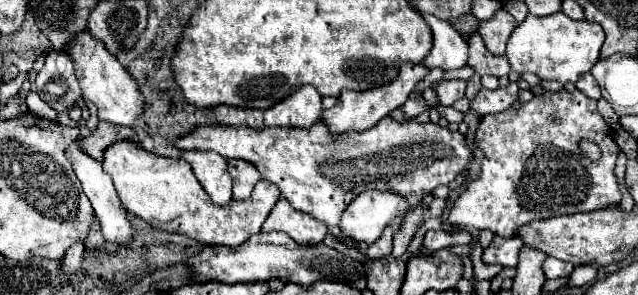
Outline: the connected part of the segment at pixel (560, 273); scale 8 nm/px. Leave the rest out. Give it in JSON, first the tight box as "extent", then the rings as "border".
{"extent":[544,257,574,279],"border":[[[548,257],[544,261],[544,275],[546,275],[546,279],[564,279],[564,277],[568,277],[572,273],[572,269],[574,269],[574,265],[564,263],[560,259]]]}

